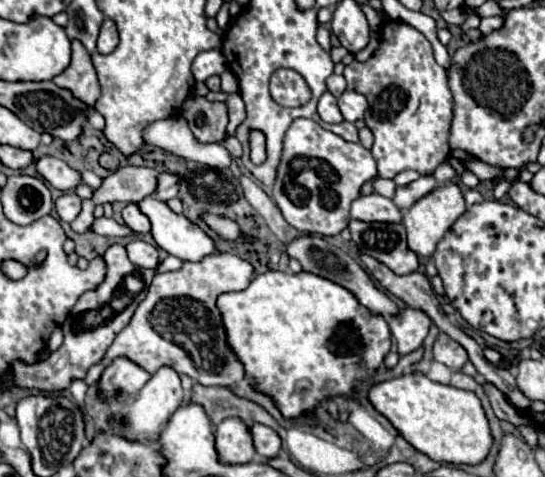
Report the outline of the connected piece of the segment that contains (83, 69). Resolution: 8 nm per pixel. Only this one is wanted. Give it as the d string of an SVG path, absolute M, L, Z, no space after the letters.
M71 42L71 50L71 64L59 76L55 76L53 82L69 90L75 98L81 98L81 102L85 102L87 106L95 106L101 94L91 56L85 46L81 46L81 42Z

